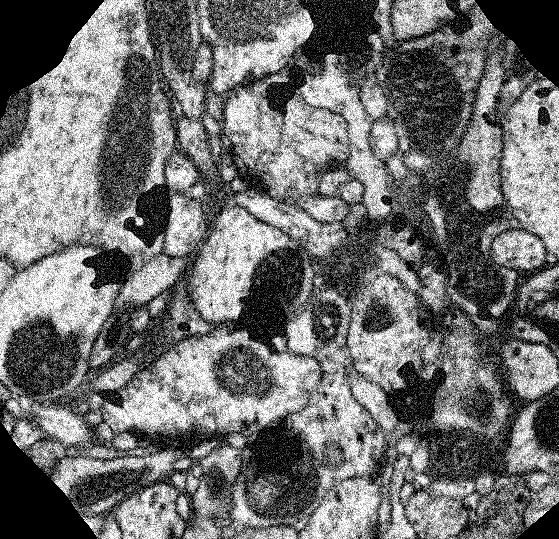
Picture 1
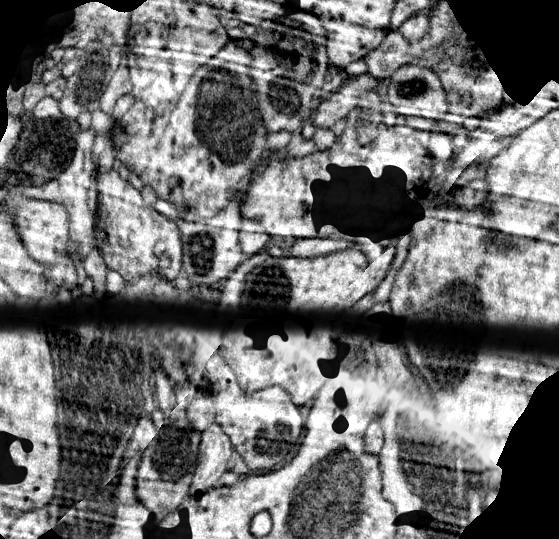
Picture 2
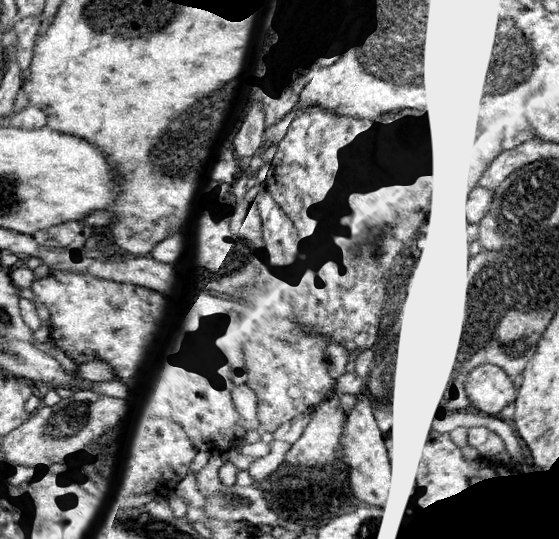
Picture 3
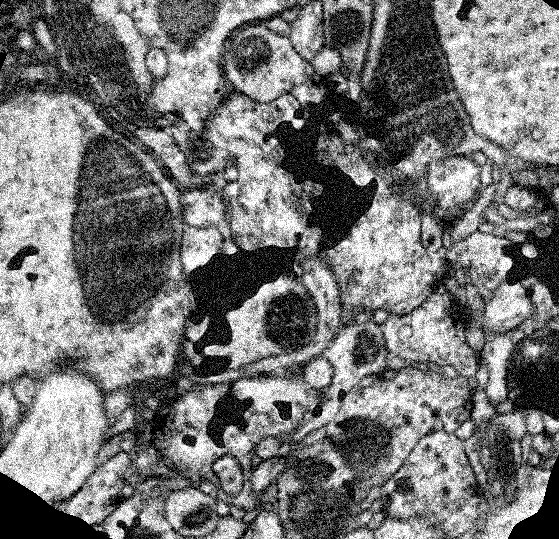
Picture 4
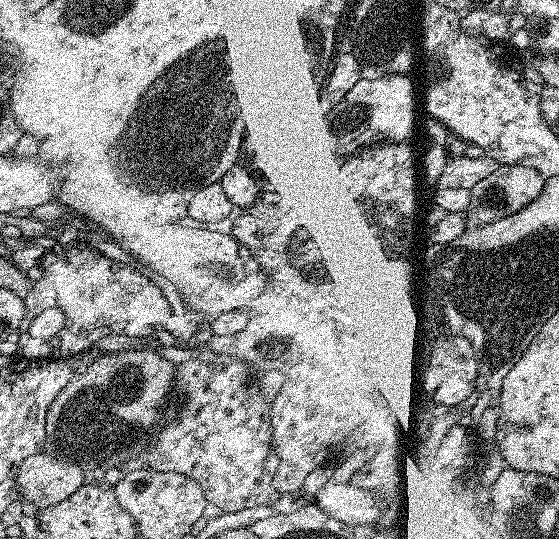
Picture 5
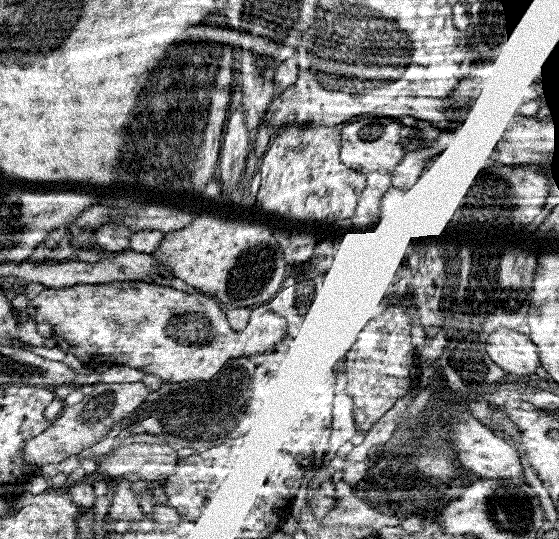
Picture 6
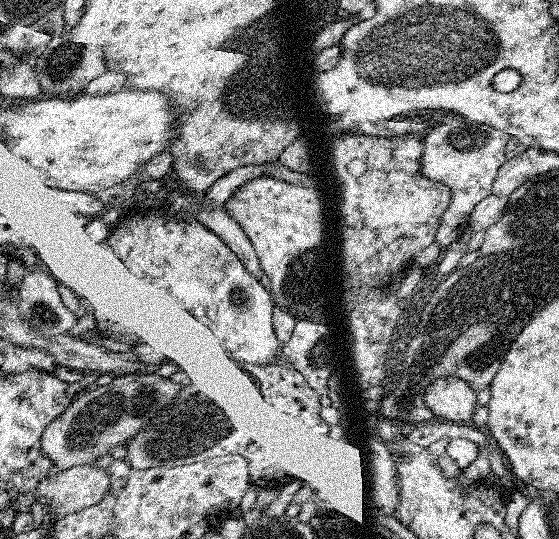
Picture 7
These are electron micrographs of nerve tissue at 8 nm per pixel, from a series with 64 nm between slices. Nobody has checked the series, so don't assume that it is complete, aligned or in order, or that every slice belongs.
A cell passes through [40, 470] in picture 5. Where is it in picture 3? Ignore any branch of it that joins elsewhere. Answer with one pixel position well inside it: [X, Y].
[46, 496]

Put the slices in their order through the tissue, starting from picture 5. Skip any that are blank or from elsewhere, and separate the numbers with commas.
5, 4, 2, 7, 3, 6, 1

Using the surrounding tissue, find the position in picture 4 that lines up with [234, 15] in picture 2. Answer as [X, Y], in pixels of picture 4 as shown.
[376, 527]

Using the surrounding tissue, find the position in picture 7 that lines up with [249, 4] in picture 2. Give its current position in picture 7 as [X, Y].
[86, 490]

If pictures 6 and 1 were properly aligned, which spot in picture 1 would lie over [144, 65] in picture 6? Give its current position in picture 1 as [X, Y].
[95, 126]

